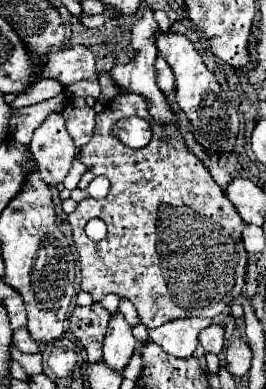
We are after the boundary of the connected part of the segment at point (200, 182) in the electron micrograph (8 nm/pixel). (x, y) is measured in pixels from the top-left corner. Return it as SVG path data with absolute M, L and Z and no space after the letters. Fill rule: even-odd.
M121 92L105 106L103 112L97 114L95 134L89 144L79 150L79 160L91 166L91 170L81 176L79 188L87 188L89 182L99 174L111 180L111 192L107 198L85 198L79 202L75 212L67 216L81 262L81 290L89 292L93 302L101 302L105 294L127 298L137 308L141 324L151 330L179 318L211 320L219 316L231 304L231 300L243 294L247 252L241 240L241 218L237 218L237 212L233 206L229 206L229 200L215 184L203 162L189 152L181 132L175 126L165 126L149 116L149 106L141 94ZM119 114L137 114L153 126L153 138L145 148L131 150L111 136L111 128L119 120ZM95 216L107 224L107 236L99 242L87 238L85 234L85 224Z

